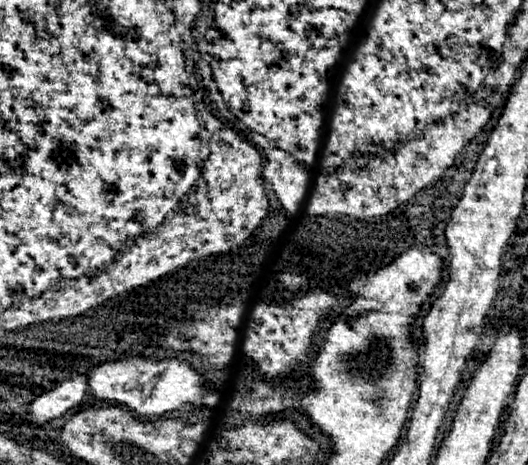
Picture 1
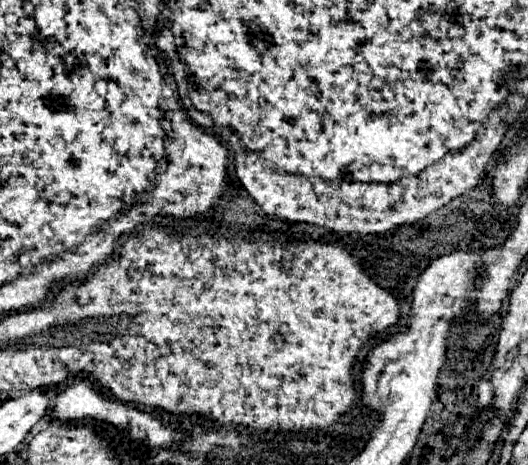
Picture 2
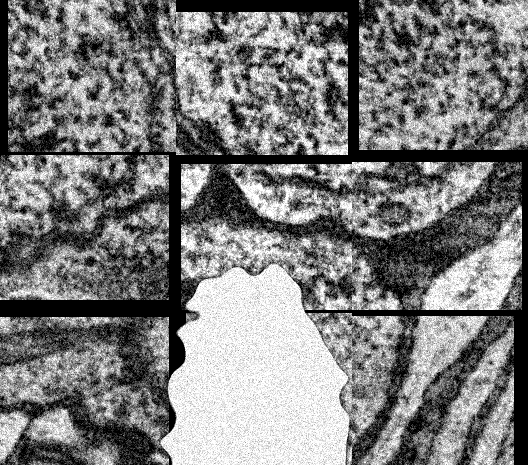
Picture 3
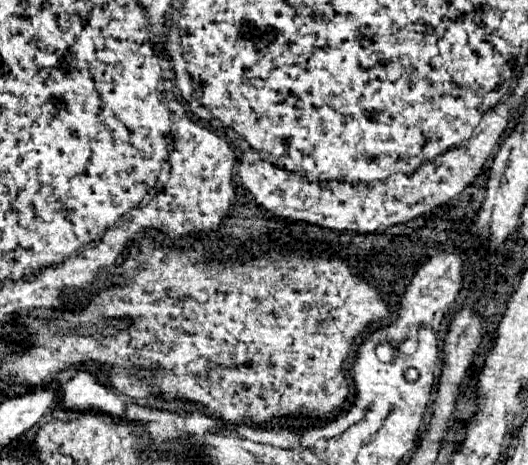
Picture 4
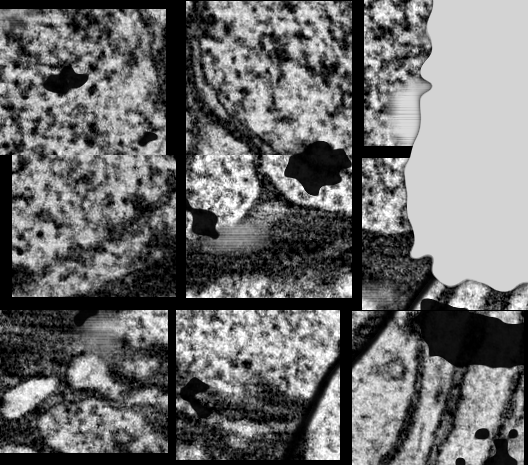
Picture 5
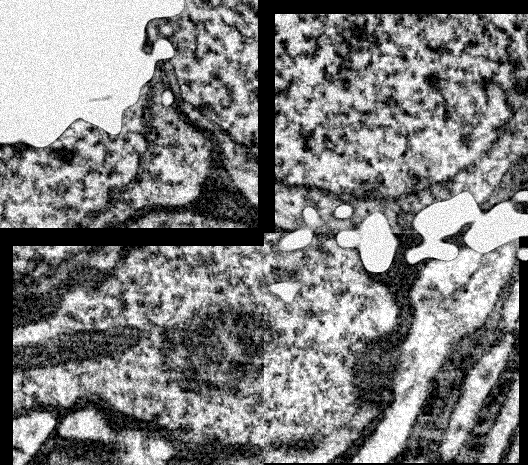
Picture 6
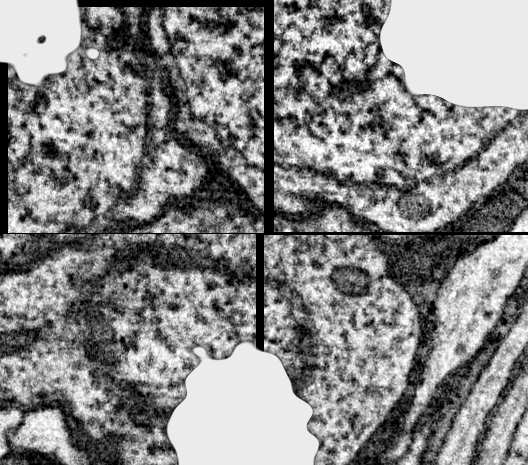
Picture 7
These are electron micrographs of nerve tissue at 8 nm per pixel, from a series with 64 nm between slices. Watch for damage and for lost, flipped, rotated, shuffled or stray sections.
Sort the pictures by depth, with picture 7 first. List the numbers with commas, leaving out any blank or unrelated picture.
7, 3, 6, 2, 4, 5, 1

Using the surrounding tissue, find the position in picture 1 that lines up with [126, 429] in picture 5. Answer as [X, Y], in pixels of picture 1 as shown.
[145, 444]

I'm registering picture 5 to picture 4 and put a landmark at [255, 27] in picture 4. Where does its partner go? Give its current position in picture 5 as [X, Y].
[273, 32]

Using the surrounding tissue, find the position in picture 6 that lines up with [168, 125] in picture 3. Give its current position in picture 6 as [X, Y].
[153, 123]

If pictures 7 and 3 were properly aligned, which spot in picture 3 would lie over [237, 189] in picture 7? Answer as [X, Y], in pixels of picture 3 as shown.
[233, 190]

